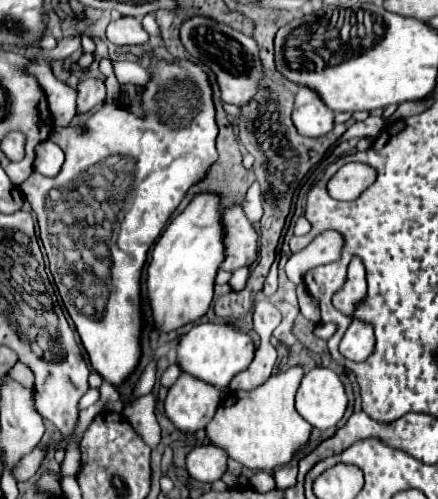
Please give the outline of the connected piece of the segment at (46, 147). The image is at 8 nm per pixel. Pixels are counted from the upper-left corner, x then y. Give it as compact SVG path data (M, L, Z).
M44 140L36 146L34 172L44 176L56 176L64 164L64 152L50 140Z

